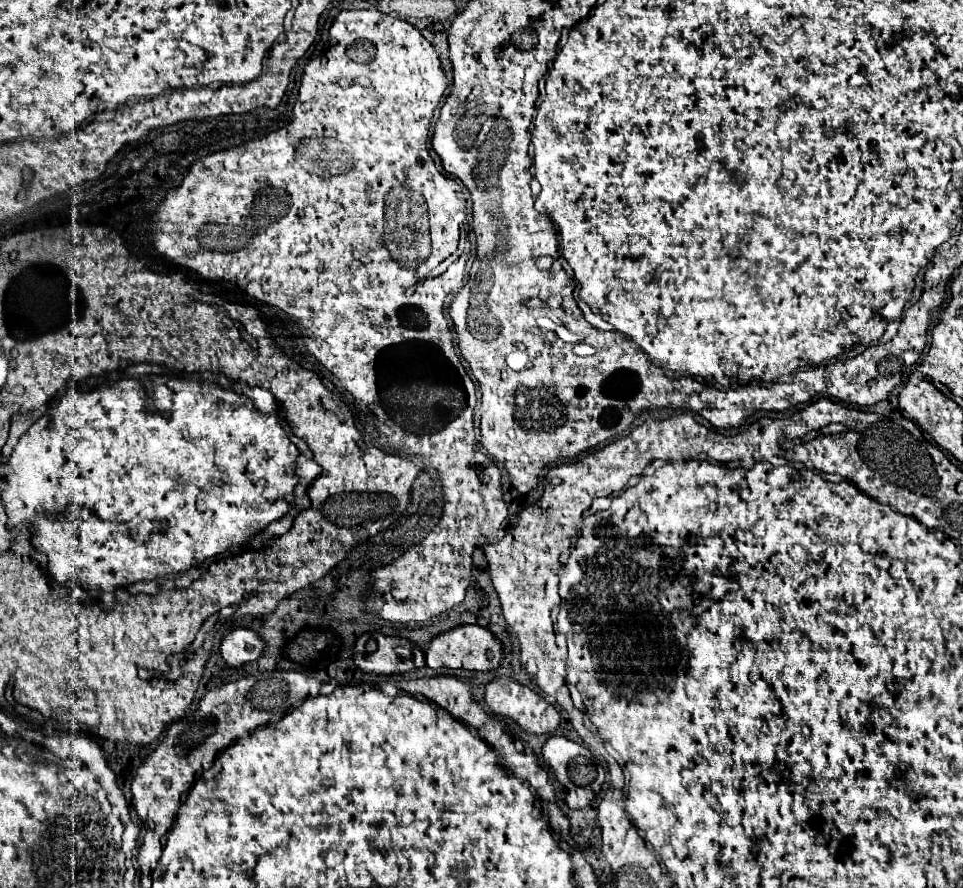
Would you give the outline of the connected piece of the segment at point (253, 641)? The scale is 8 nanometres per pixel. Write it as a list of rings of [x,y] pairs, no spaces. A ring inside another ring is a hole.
[[[235,629],[221,641],[221,657],[229,667],[257,661],[265,651],[265,641],[251,629]]]

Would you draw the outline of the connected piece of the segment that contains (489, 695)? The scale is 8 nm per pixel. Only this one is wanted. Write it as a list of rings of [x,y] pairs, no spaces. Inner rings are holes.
[[[499,677],[487,685],[485,703],[493,713],[511,717],[529,733],[553,733],[561,723],[561,715],[551,703],[509,677]]]

